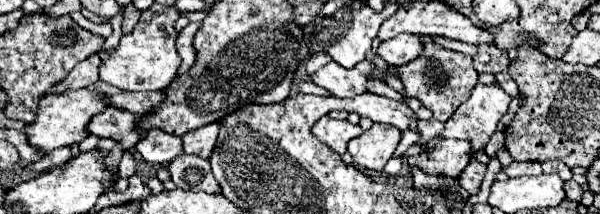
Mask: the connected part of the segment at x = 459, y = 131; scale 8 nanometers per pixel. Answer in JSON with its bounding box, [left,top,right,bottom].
[424,84,512,156]

